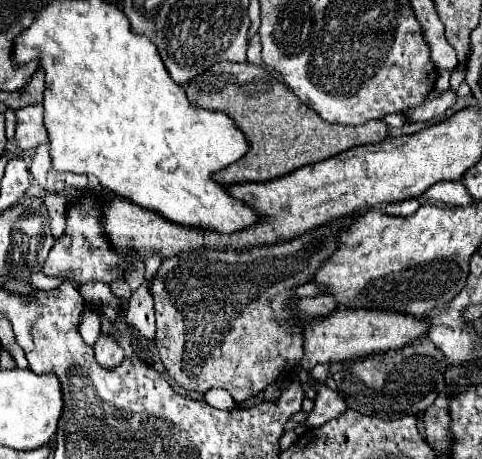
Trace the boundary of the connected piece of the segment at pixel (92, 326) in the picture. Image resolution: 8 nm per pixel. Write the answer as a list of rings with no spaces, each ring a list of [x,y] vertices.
[[[85,307],[83,309],[79,333],[85,339],[85,343],[89,343],[89,345],[95,343],[95,339],[101,333],[101,311],[99,309],[93,309],[93,307]]]

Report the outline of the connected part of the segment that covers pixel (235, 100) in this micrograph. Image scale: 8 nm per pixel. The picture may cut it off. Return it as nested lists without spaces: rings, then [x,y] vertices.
[[[221,61],[213,65],[189,81],[187,97],[193,105],[231,115],[251,143],[249,153],[239,163],[233,163],[215,175],[215,179],[219,183],[225,181],[225,185],[241,181],[271,181],[289,175],[303,165],[339,155],[351,147],[379,143],[389,137],[389,127],[383,119],[355,127],[323,121],[311,107],[303,105],[287,85],[275,81],[263,67],[251,63]]]

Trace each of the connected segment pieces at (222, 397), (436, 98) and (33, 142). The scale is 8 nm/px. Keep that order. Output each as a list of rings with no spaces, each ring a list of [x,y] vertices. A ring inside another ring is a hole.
[[[209,389],[205,393],[205,401],[213,405],[215,409],[235,409],[237,407],[233,397],[225,389]]]
[[[433,89],[433,91],[429,93],[429,97],[425,99],[423,105],[405,111],[405,115],[409,117],[411,123],[429,121],[429,119],[433,119],[433,117],[443,115],[443,113],[455,103],[455,99],[457,99],[457,95],[455,95],[455,91],[451,91],[451,89],[449,89],[449,91],[441,91],[441,93],[439,93],[437,89]]]
[[[27,105],[17,111],[15,141],[21,149],[31,149],[47,143],[47,129],[43,127],[43,105]]]

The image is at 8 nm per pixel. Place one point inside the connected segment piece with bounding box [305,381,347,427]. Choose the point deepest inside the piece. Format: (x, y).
(328, 403)

